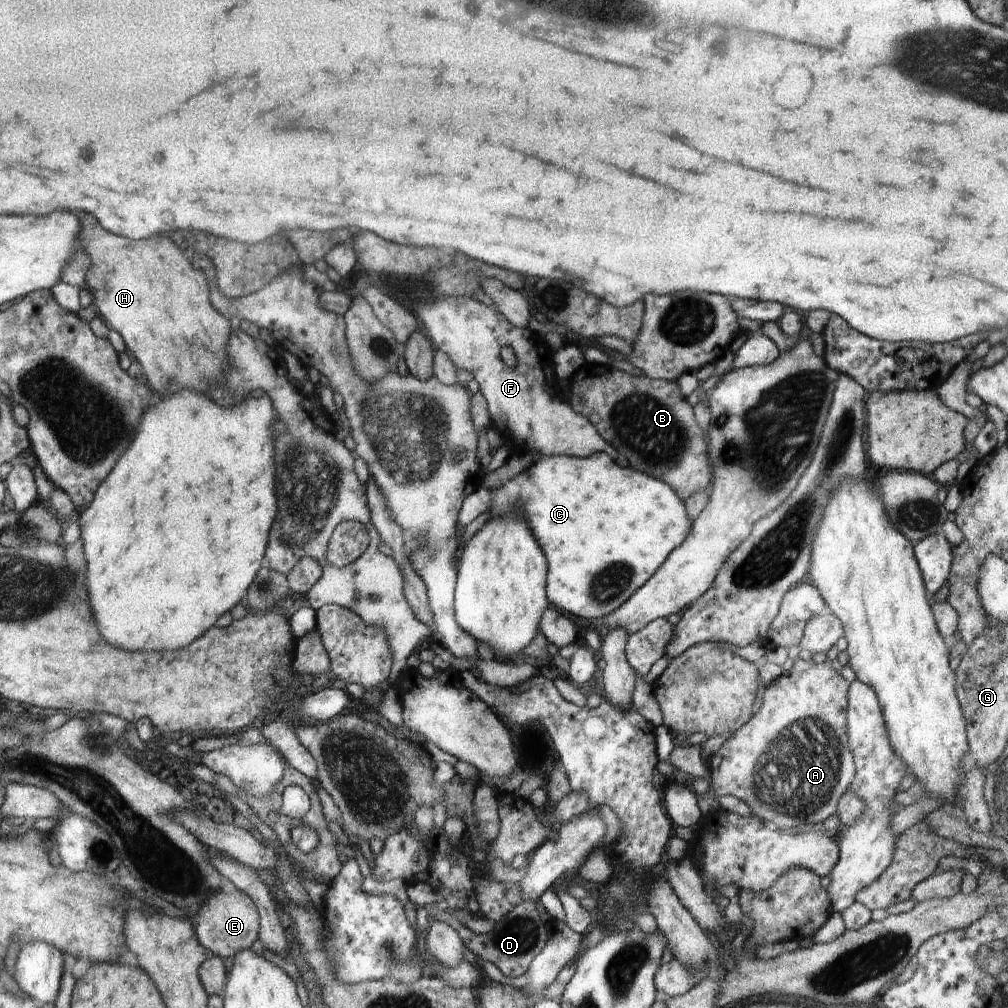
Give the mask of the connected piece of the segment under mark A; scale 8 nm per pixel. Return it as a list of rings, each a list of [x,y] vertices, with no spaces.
[[[801,655],[794,660],[789,672],[766,685],[760,710],[709,757],[707,767],[716,797],[732,795],[738,798],[750,808],[754,817],[780,831],[795,831],[802,825],[818,824],[837,813],[838,802],[854,779],[855,764],[846,734],[849,682],[831,663],[828,660],[816,664]]]

